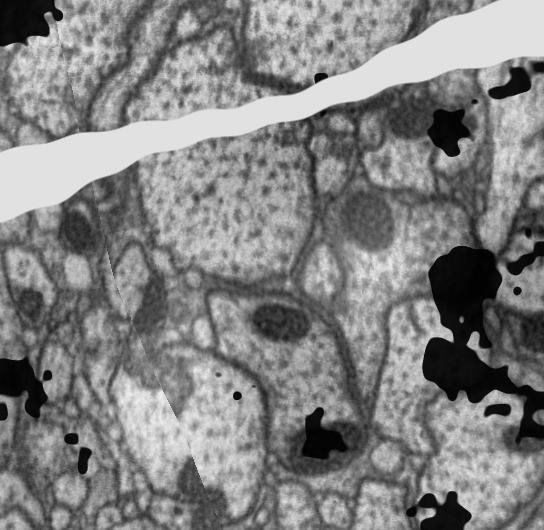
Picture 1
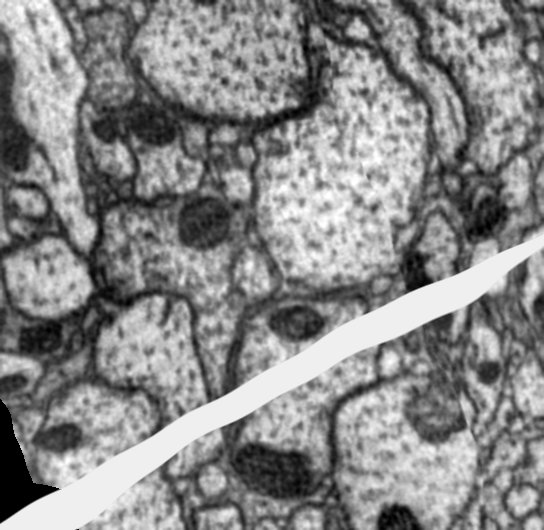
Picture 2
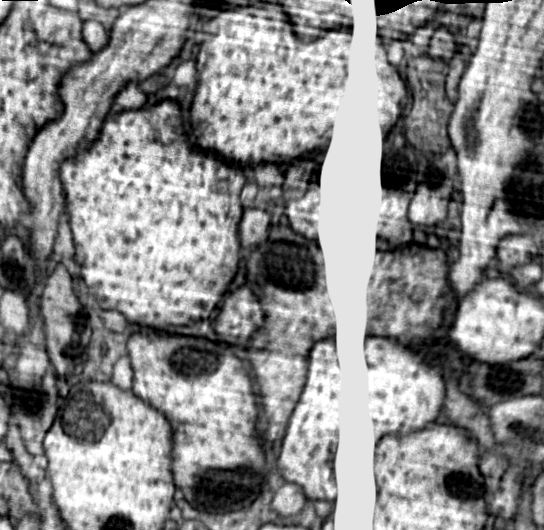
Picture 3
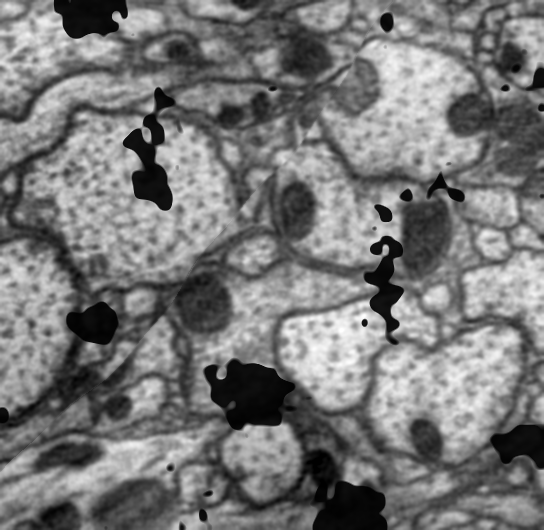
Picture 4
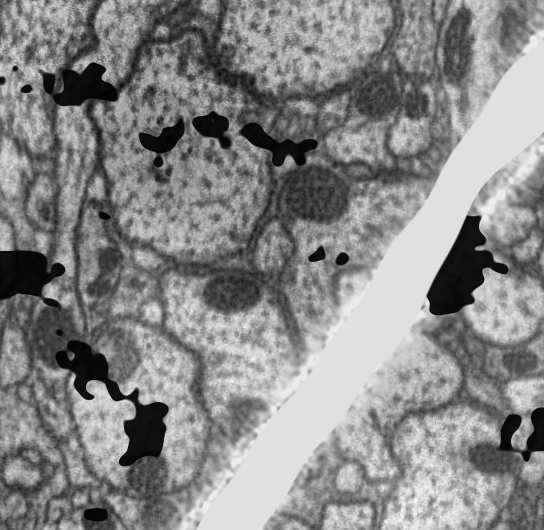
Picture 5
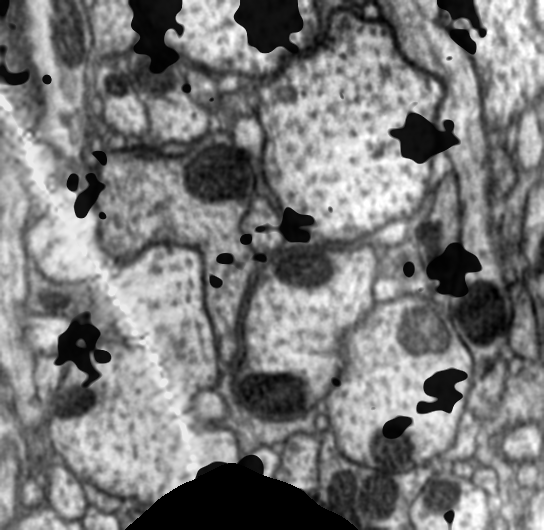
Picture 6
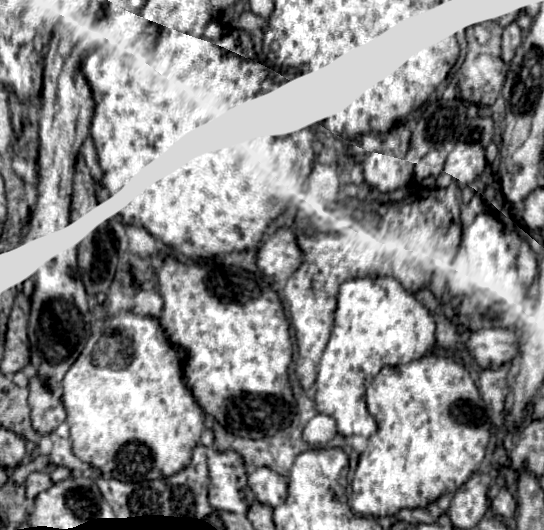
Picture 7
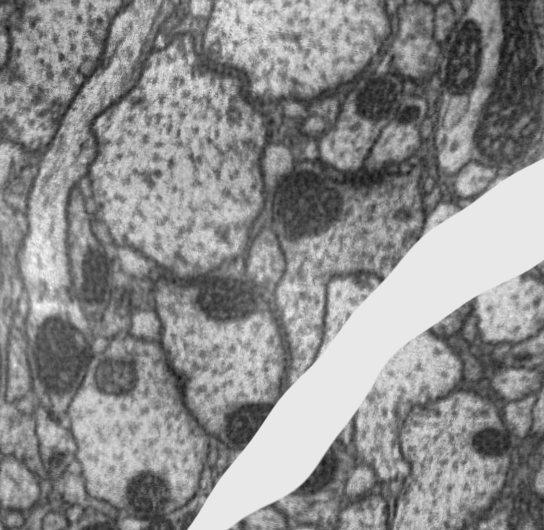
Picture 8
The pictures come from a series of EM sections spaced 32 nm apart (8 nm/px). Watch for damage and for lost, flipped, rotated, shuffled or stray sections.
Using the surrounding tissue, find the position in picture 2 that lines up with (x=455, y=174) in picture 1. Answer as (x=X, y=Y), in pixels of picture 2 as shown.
(x=114, y=178)

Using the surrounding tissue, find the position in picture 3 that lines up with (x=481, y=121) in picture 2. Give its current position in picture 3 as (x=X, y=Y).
(x=11, y=176)

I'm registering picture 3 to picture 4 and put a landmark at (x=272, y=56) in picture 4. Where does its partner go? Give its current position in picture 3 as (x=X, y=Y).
(x=26, y=363)

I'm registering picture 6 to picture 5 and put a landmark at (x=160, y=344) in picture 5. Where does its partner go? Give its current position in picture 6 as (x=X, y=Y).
(x=375, y=321)

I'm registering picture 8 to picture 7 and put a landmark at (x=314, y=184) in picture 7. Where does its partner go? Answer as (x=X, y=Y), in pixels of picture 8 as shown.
(x=270, y=159)

